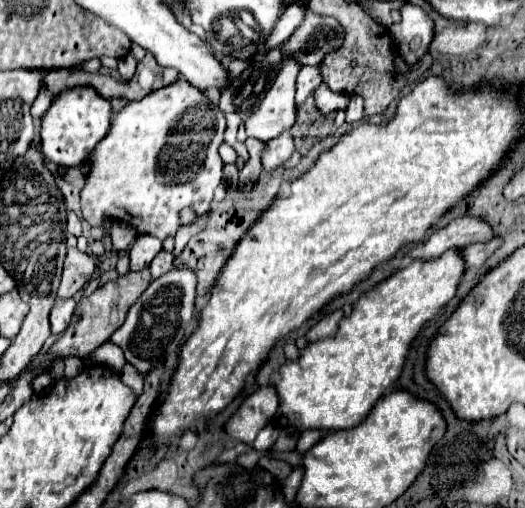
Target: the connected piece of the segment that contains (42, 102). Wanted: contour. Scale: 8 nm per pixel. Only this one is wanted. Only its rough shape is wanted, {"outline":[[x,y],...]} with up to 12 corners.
{"outline":[[42,86],[34,104],[32,116],[44,116],[52,106],[54,96]]}

